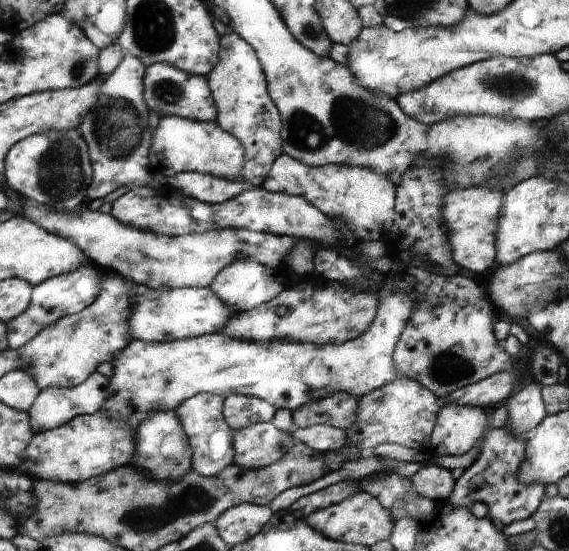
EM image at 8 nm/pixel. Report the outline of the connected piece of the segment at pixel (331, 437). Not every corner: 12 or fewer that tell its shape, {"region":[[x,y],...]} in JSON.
{"region":[[292,425],[291,434],[321,455],[346,445],[345,430]]}

